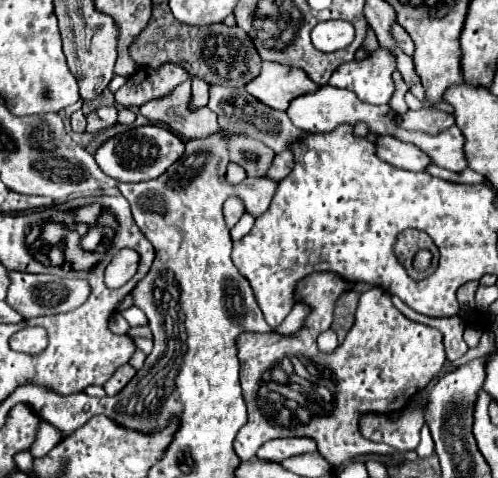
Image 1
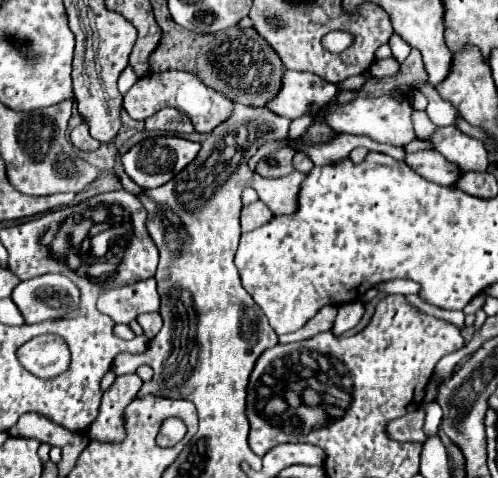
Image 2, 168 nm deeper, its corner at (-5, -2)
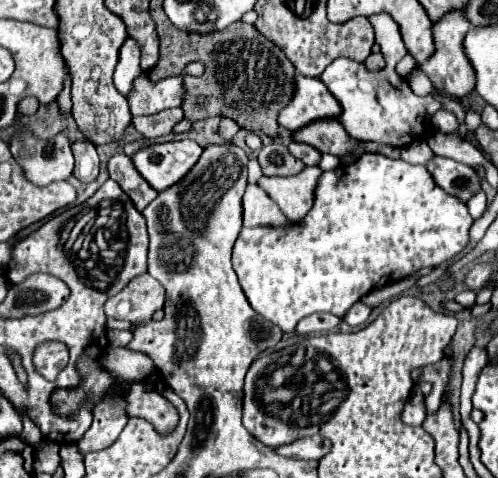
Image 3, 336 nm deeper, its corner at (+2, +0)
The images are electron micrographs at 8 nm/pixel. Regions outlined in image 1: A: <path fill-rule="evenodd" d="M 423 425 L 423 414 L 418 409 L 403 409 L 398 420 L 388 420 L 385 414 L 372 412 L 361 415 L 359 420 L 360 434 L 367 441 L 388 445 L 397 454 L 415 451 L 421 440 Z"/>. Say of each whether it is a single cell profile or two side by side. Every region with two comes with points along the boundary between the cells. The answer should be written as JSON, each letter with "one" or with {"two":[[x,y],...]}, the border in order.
{"A":"one"}

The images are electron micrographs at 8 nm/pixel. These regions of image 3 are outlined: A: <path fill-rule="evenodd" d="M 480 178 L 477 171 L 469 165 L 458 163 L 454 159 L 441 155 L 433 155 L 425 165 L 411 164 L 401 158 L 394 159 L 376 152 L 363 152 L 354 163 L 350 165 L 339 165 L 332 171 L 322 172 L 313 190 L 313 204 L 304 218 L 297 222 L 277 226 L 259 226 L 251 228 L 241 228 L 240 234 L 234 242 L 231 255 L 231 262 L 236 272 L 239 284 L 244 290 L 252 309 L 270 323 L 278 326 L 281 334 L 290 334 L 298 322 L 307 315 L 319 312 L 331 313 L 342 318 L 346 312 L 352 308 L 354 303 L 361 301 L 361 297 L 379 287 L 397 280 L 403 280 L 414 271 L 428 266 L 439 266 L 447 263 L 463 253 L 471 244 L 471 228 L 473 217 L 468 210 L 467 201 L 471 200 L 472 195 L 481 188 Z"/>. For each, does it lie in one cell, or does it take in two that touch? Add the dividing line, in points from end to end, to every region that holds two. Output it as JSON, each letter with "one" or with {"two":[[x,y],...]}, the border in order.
{"A":{"two":[[425,165],[425,168],[439,186],[466,202]]}}

